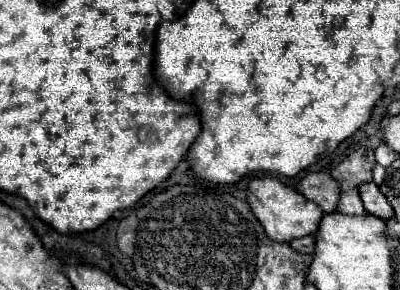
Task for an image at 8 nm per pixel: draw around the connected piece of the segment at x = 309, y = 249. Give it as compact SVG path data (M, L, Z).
M313 235L299 237L299 239L293 239L293 241L289 241L291 249L295 249L297 253L313 253L313 243L315 243L315 237L313 237Z

